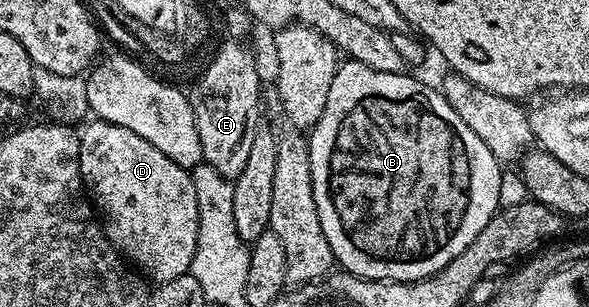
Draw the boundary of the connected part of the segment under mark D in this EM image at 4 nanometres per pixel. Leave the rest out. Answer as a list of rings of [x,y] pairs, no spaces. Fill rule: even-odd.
[[[101,121],[93,122],[87,122],[87,127],[80,131],[80,173],[83,188],[88,192],[89,198],[96,201],[102,230],[106,232],[108,241],[143,276],[151,280],[154,278],[155,284],[172,281],[172,277],[187,274],[198,244],[196,187],[192,185],[190,171],[176,165],[172,157],[164,157],[164,153],[160,153],[156,145],[144,141],[144,137],[136,137],[132,129]]]

